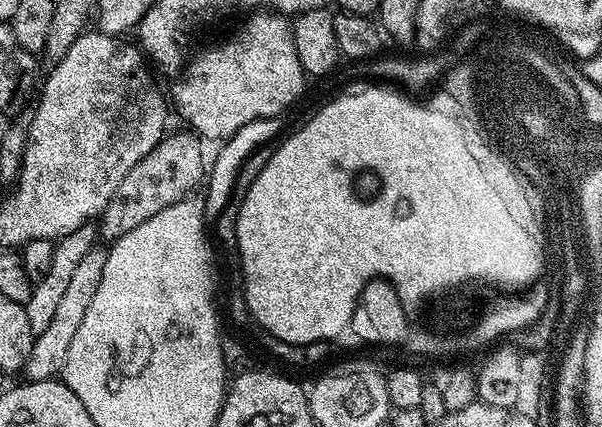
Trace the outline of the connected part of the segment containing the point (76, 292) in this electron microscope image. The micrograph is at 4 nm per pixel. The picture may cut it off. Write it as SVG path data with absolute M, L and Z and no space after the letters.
M95 246L84 254L84 258L76 266L76 271L72 273L72 278L66 288L64 295L56 306L45 317L46 325L34 337L34 349L26 360L24 369L25 379L32 380L53 380L61 373L68 358L68 346L72 346L72 337L76 330L80 330L80 322L84 322L84 314L88 311L88 305L92 303L93 296L96 295L96 286L100 286L100 278L104 274L106 265L107 249L102 246Z

